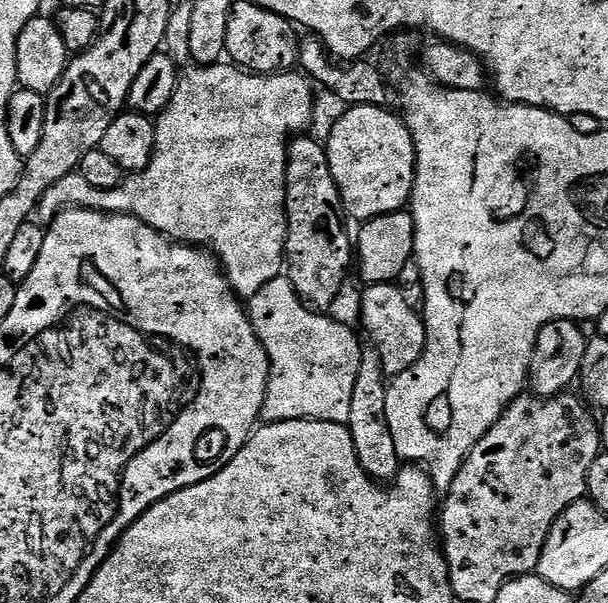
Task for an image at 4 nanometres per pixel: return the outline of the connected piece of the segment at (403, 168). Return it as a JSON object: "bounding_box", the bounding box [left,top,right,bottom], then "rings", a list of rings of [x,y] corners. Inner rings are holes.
{"bounding_box":[325,104,415,222],"rings":[[[364,104],[348,107],[340,111],[325,138],[329,170],[333,170],[333,182],[337,182],[344,213],[352,221],[366,222],[381,214],[402,212],[410,205],[415,181],[415,147],[411,131],[392,112]]]}

